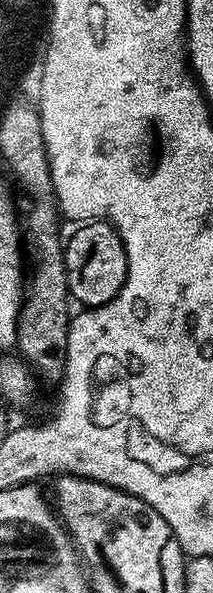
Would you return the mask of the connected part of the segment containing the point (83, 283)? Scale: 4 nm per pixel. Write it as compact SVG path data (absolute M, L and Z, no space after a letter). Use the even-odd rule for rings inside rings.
M106 220L81 223L64 245L64 262L71 299L84 308L97 308L110 302L122 290L128 278L128 258L122 238Z

